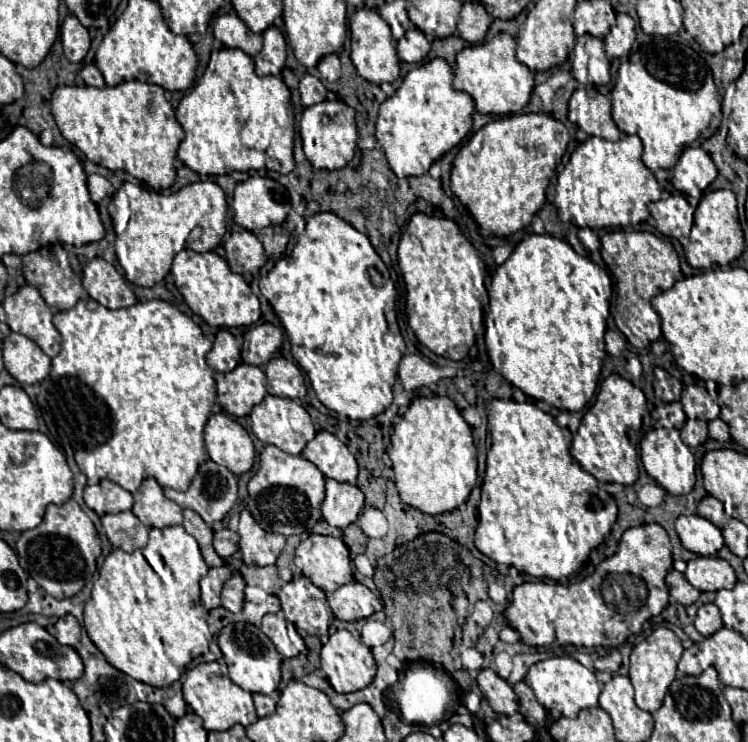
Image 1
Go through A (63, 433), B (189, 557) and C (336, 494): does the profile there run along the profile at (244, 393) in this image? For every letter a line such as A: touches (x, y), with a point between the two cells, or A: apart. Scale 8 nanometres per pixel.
A: touches (216, 389)
B: apart
C: apart

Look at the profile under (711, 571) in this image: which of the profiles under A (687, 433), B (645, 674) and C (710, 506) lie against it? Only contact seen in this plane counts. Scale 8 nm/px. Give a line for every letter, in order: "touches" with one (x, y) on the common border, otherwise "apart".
A: apart
B: apart
C: apart

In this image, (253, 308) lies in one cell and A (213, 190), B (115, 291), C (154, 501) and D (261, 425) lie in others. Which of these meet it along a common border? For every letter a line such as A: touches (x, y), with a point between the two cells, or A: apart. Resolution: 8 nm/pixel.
A: touches (183, 249)
B: apart
C: apart
D: apart

